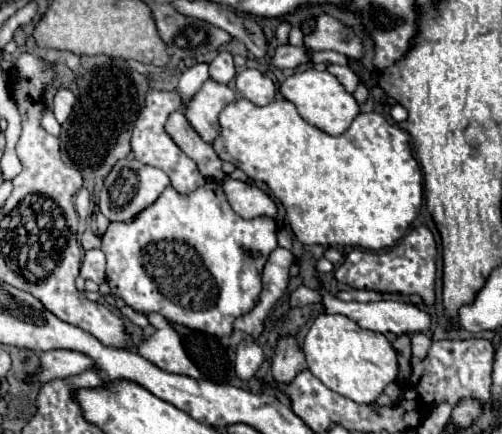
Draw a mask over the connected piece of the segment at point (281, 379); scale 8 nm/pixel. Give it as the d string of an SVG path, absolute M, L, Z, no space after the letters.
M293 337L281 339L277 353L273 357L273 363L271 363L273 379L281 385L289 385L297 377L297 373L301 373L305 369L307 369L305 355L299 349L299 345L293 341Z

